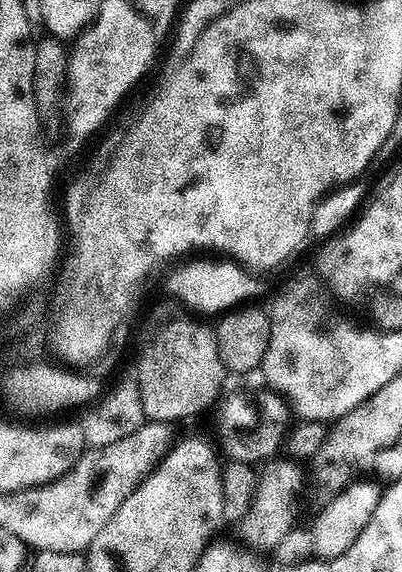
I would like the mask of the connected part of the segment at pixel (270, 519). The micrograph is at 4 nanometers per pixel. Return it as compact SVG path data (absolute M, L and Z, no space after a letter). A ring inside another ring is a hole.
M275 458L261 469L258 492L254 495L250 513L240 522L242 536L246 539L245 547L262 554L277 548L299 523L298 511L302 508L302 487L306 484L306 476L302 473L303 465L299 461L293 458L282 459Z

